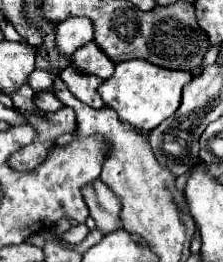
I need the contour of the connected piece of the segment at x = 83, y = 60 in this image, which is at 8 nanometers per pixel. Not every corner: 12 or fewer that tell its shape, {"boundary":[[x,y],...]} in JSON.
{"boundary":[[93,41],[71,55],[85,75],[109,79],[115,63]]}

